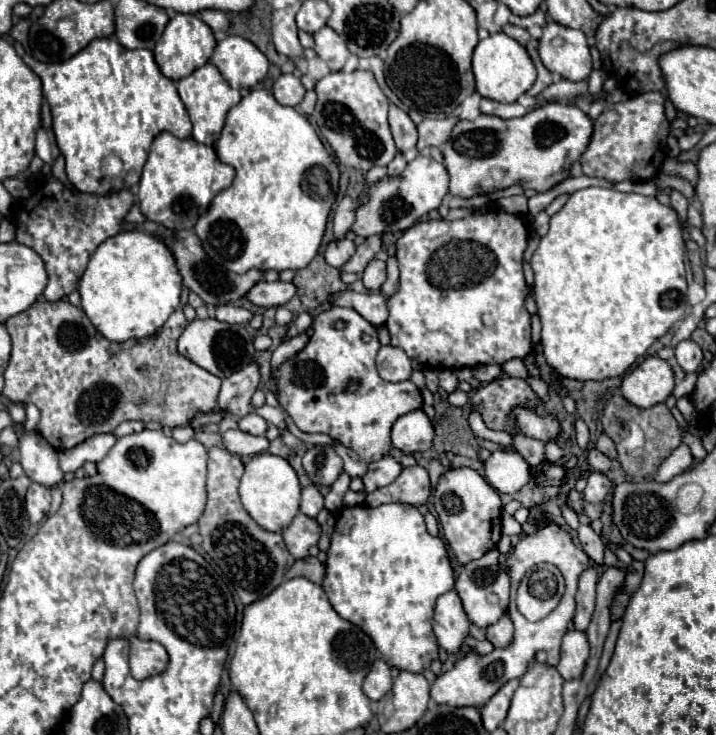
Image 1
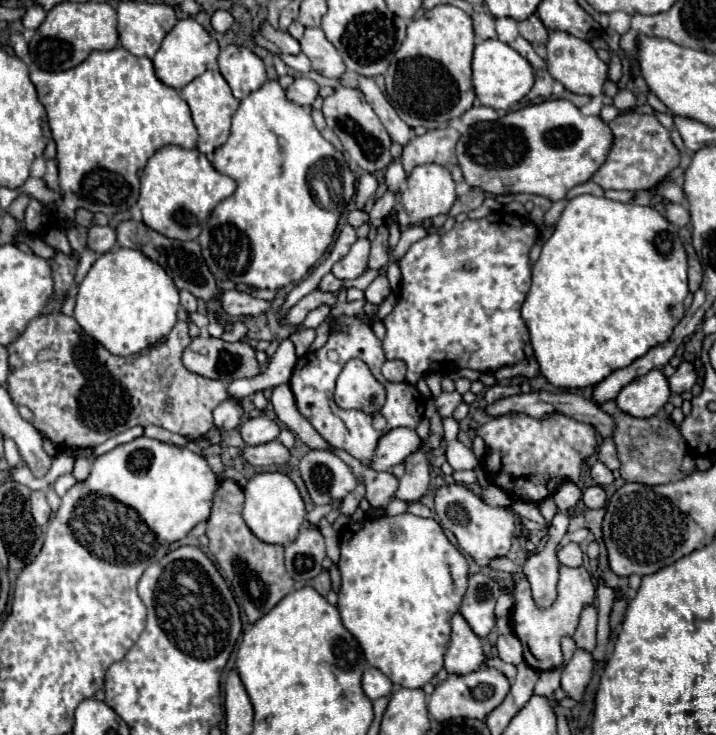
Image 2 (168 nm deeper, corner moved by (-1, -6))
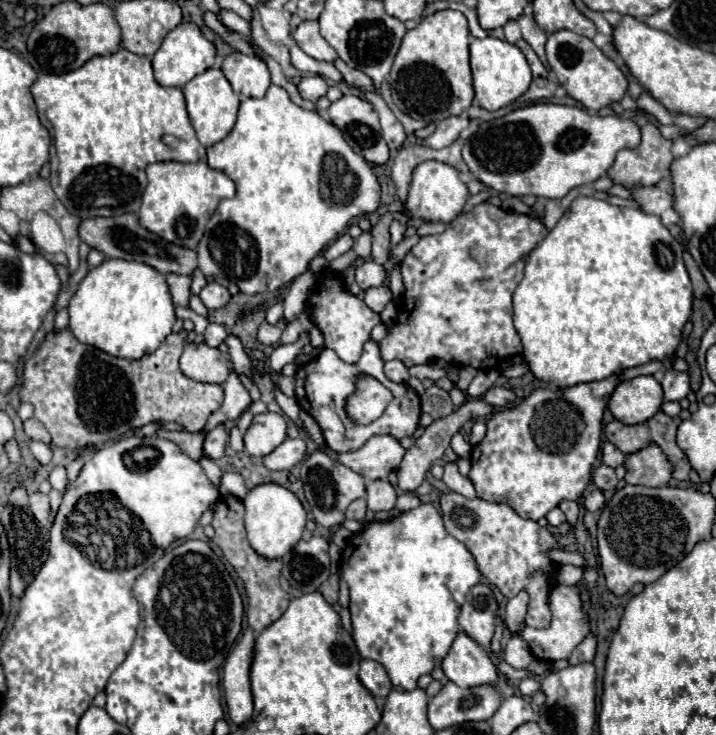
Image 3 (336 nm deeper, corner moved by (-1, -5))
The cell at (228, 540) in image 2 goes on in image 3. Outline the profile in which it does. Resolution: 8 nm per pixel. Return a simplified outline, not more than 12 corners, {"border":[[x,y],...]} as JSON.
{"border":[[216,501],[212,541],[244,581],[256,633],[286,611],[282,561],[250,547],[244,503]]}

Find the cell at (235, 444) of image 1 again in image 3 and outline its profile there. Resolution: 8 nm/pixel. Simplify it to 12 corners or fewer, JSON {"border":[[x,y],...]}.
{"border":[[286,439],[262,457],[266,469],[290,469],[306,455],[302,439]]}

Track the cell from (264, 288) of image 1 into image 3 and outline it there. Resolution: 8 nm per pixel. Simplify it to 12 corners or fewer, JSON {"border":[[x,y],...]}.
{"border":[[216,281],[200,293],[208,309],[220,309],[230,303],[232,295]]}

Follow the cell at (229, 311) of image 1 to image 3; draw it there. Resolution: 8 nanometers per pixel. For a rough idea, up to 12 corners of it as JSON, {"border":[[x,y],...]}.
{"border":[[210,323],[204,331],[206,343],[218,347],[226,339],[226,329]]}

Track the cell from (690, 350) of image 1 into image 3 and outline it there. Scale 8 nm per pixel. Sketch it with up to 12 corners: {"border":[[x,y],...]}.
{"border":[[668,371],[664,399],[680,401],[690,393],[688,373]]}

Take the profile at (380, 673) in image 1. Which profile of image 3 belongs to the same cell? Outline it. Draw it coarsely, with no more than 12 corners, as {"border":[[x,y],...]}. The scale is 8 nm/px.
{"border":[[364,659],[360,681],[374,697],[392,691],[386,669]]}

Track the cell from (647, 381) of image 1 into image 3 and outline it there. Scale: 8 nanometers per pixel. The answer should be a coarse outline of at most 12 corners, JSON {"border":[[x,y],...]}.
{"border":[[652,375],[622,381],[608,407],[622,423],[656,415],[662,385]]}

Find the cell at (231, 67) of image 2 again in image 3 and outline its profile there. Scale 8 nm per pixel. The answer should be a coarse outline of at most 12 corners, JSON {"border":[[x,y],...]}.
{"border":[[240,51],[224,57],[222,71],[242,99],[262,97],[268,67]]}

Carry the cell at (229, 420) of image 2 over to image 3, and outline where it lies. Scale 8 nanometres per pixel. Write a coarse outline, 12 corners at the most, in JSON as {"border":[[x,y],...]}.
{"border":[[224,425],[206,435],[204,453],[210,459],[222,457],[228,431]]}

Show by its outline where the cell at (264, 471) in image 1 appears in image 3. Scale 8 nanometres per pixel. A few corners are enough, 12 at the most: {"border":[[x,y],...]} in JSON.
{"border":[[278,483],[250,489],[248,541],[280,559],[302,539],[306,511]]}

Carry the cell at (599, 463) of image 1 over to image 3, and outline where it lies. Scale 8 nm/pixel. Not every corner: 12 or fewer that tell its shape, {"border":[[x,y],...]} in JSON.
{"border":[[600,465],[592,481],[598,489],[614,489],[618,477],[612,467]]}

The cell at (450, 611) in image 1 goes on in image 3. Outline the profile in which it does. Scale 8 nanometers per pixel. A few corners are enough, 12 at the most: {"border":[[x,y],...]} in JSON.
{"border":[[460,631],[442,661],[458,687],[496,683],[490,653]]}

